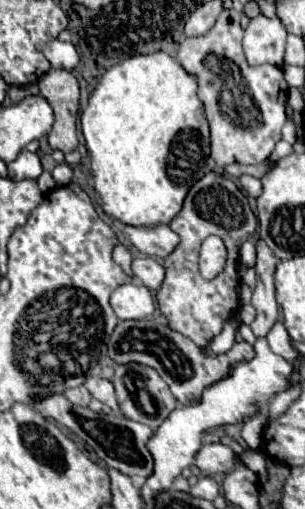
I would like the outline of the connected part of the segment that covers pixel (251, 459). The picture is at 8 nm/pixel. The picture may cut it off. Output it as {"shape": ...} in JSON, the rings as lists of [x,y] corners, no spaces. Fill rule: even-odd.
{"shape":[[[249,449],[242,452],[239,459],[258,475],[258,480],[261,484],[264,484],[267,481],[266,460],[263,459],[261,453]]]}

